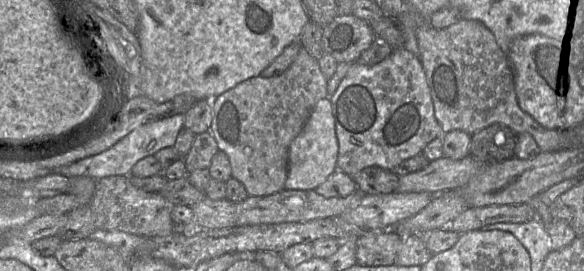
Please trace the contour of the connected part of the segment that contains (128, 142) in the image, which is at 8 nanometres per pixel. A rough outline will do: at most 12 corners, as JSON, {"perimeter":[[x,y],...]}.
{"perimeter":[[184,114],[145,123],[111,148],[57,172],[129,176],[141,159],[173,147]]}

